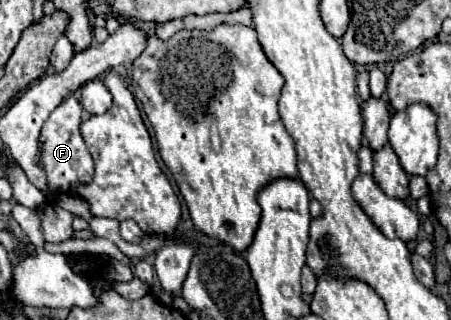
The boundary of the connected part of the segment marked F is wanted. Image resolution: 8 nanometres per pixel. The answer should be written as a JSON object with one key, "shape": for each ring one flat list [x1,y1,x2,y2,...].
{"shape":[[70,97,52,111,52,115,48,117,48,121,42,127,38,167,42,167,46,171,46,179,48,179,46,189,44,189,46,197,60,193,62,187,64,187,64,193,70,193,72,183,90,183,92,181,94,163,92,163,92,155,88,153,84,139,80,135,80,115,82,115,80,103,76,101,76,97]]}

